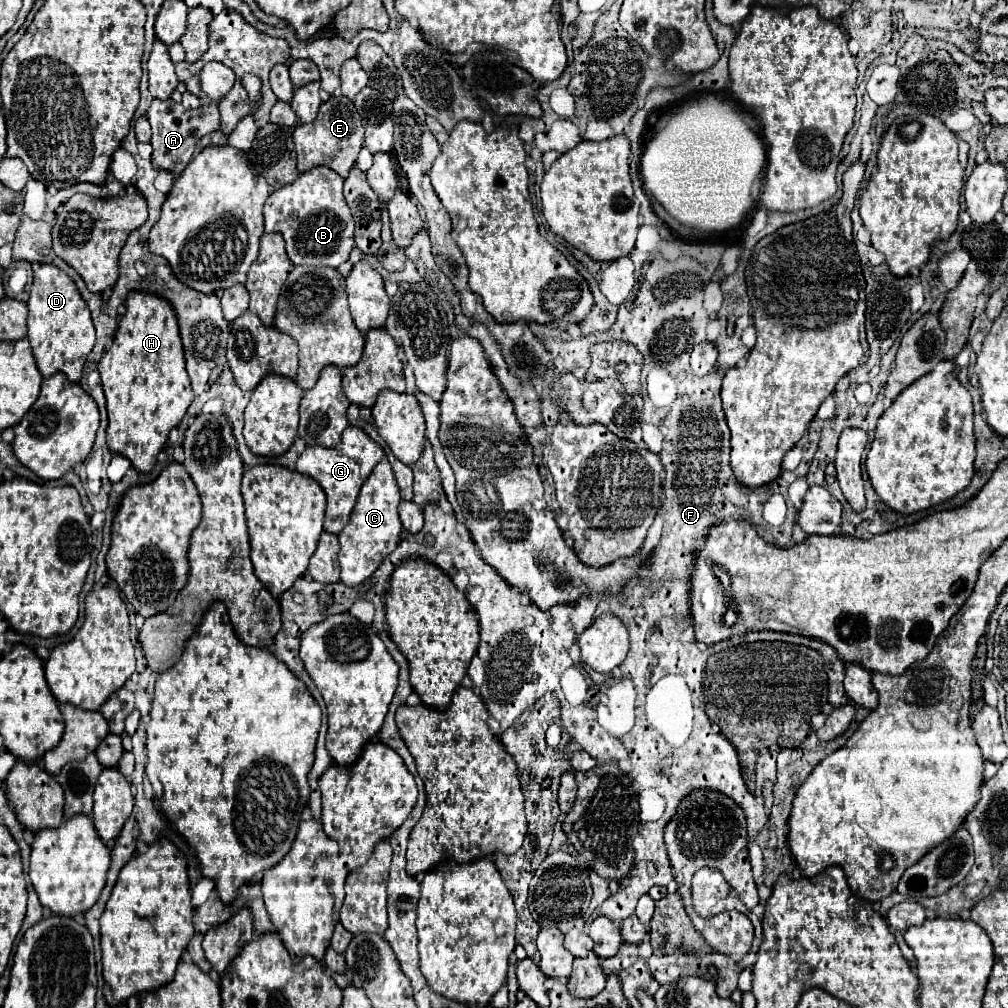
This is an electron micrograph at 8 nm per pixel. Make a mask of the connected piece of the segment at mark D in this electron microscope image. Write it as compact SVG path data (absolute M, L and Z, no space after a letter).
M33 264L33 284L27 308L27 338L31 342L39 372L43 376L65 372L71 382L79 382L85 360L95 344L95 328L87 302L83 302L75 282L71 282L71 278L57 266Z

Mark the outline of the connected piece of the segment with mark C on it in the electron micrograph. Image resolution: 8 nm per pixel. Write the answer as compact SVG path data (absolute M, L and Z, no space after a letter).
M383 458L371 472L371 476L365 480L365 484L361 486L357 504L353 508L353 514L347 522L347 526L341 530L339 534L339 566L341 566L341 582L347 586L357 586L363 580L367 580L377 566L383 562L383 558L387 554L391 554L391 550L399 544L401 540L401 520L397 514L397 506L399 506L401 498L399 498L399 486L397 480L393 476L391 464L387 462L387 458Z

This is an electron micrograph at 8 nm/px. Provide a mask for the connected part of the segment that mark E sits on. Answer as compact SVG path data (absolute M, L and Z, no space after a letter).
M331 96L327 102L321 104L319 114L313 122L295 126L293 142L295 142L299 172L311 170L313 166L329 166L339 176L347 178L347 172L355 164L357 154L363 146L363 126L361 126L359 112L355 110L353 102L349 98Z

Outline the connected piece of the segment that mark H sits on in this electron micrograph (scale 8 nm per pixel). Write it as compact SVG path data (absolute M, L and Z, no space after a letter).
M139 290L127 296L125 314L119 320L113 346L99 362L99 374L107 398L109 448L127 456L135 470L151 472L171 428L181 422L193 402L183 342L179 338L179 324L175 322L171 302L155 298L155 294L139 294Z

